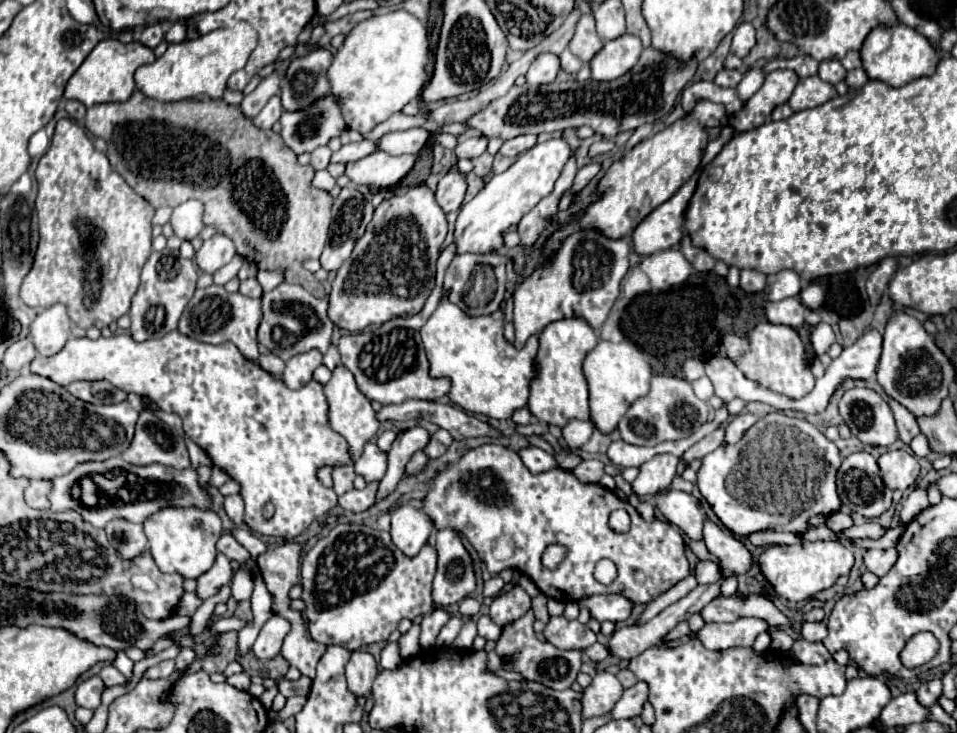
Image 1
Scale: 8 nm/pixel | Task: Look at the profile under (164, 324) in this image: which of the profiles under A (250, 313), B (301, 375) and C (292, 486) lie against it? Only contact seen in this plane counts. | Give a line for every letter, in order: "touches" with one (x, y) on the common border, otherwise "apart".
A: touches (184, 308)
B: apart
C: touches (150, 338)

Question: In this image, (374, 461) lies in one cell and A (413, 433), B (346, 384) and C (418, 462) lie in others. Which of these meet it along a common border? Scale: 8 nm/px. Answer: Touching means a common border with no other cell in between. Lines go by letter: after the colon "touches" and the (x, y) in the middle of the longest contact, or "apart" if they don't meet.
A: touches (387, 466)
B: touches (363, 448)
C: apart

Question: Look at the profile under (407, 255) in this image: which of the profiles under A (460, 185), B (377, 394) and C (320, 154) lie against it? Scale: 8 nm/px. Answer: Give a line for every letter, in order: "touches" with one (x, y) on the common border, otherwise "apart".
A: touches (438, 204)
B: touches (402, 316)
C: apart

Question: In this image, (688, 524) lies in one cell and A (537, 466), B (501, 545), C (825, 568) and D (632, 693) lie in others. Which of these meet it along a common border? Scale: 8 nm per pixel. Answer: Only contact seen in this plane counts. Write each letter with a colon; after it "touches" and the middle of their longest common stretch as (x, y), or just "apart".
A: apart
B: touches (674, 526)
C: apart
D: apart

